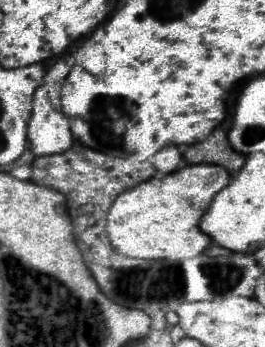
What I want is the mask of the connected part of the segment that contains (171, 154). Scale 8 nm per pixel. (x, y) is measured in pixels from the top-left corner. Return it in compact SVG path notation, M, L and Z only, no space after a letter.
M168 145L168 147L162 147L160 151L156 151L150 161L156 167L156 171L170 173L172 169L176 169L180 165L180 159L182 159L182 155L180 155L178 147L176 145Z

